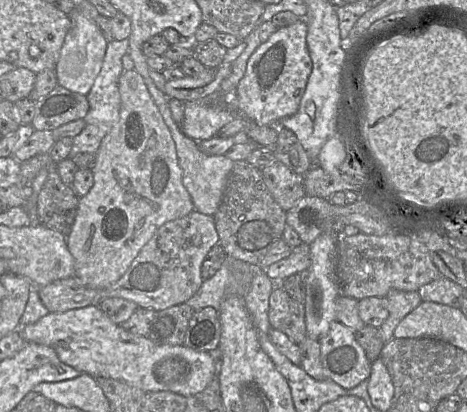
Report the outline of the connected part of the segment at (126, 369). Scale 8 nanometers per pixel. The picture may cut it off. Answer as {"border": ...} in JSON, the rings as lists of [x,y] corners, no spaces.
{"border":[[[97,305],[49,313],[37,322],[20,326],[17,330],[26,342],[51,347],[62,363],[81,373],[94,378],[119,380],[144,391],[170,391],[183,396],[193,396],[203,391],[211,380],[218,376],[218,364],[210,352],[195,351],[185,345],[158,345],[147,336],[135,335],[114,324]]]}

